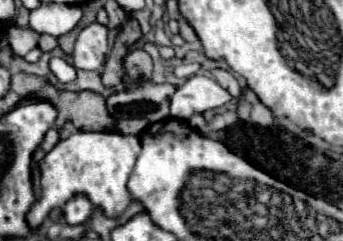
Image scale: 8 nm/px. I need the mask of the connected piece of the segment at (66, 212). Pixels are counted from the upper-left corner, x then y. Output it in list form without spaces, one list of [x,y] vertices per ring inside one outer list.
[[[75,195],[65,207],[63,207],[63,217],[65,223],[69,225],[81,225],[85,223],[93,213],[93,203],[89,201],[89,197],[83,195]]]

